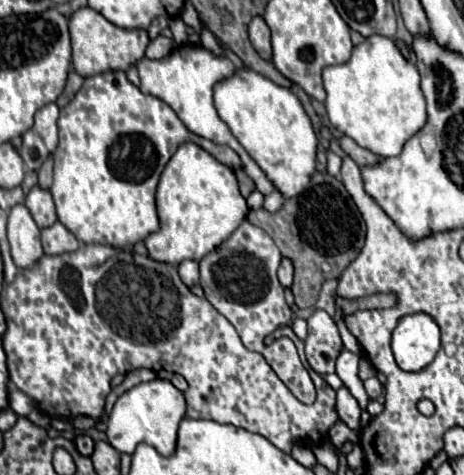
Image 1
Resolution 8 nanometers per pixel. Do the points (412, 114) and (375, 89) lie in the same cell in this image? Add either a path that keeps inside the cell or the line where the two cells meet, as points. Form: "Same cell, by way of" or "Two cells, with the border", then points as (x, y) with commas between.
Same cell, by way of (395, 98)

